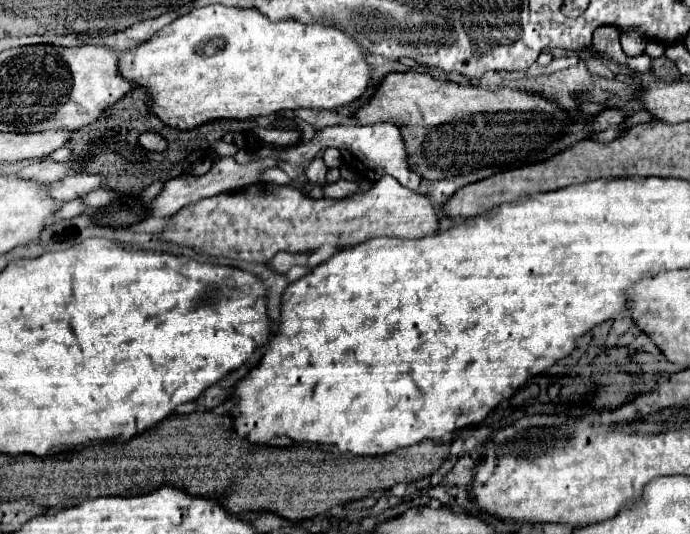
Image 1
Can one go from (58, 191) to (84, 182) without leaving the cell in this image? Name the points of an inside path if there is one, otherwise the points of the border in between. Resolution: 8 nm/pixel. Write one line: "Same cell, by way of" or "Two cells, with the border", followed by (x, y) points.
Same cell, by way of (71, 188)

